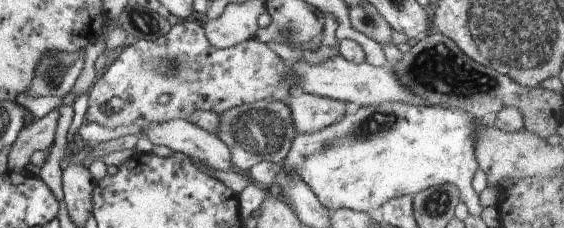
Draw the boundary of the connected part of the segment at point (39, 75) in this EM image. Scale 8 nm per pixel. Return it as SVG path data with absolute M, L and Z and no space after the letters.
M83 49L77 52L47 52L33 70L33 80L27 88L27 96L66 95L83 66Z

